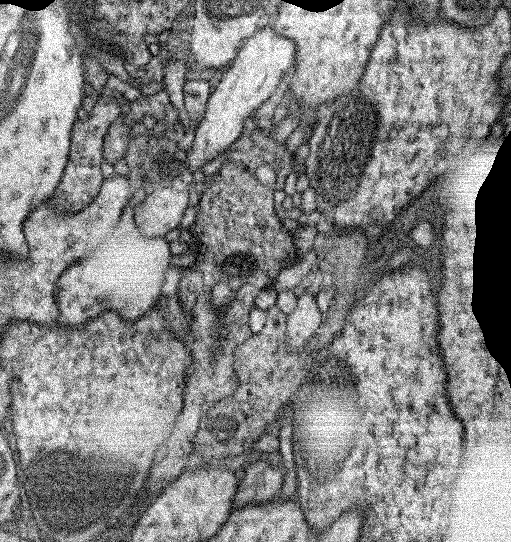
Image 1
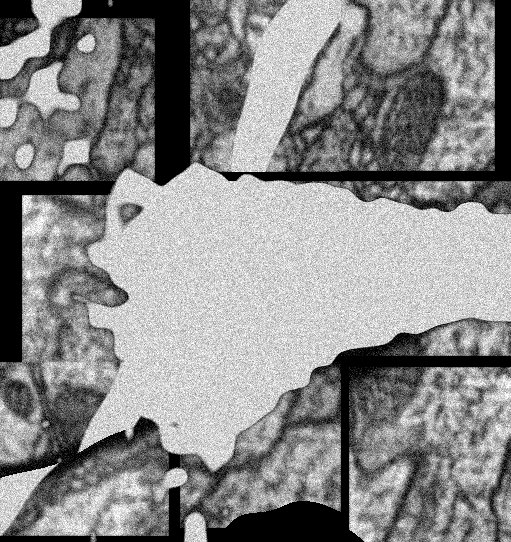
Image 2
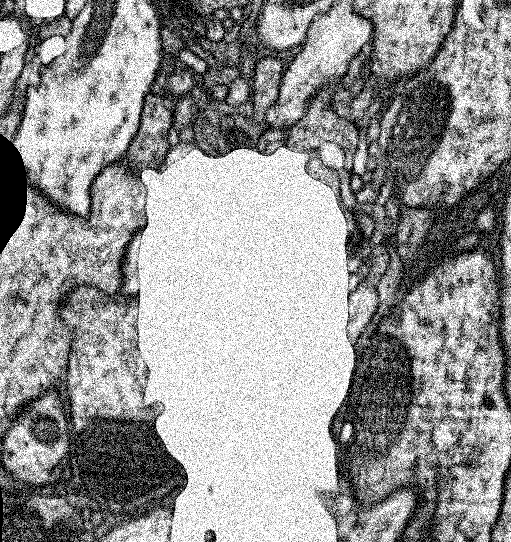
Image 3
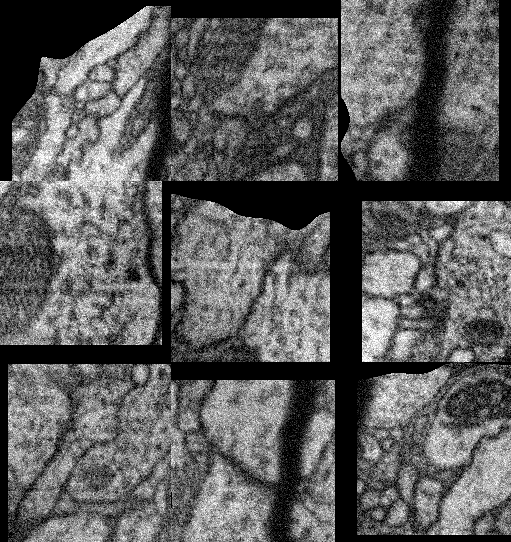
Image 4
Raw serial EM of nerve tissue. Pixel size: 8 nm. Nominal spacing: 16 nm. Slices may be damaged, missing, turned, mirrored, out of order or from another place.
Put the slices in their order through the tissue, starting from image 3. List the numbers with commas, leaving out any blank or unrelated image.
3, 4, 2, 1

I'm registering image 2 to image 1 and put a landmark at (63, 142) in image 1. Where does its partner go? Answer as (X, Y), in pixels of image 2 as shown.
(101, 105)

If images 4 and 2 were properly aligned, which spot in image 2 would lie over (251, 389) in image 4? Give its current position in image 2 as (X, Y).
(24, 114)

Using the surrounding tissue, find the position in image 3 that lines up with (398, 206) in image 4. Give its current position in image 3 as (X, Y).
(242, 120)

